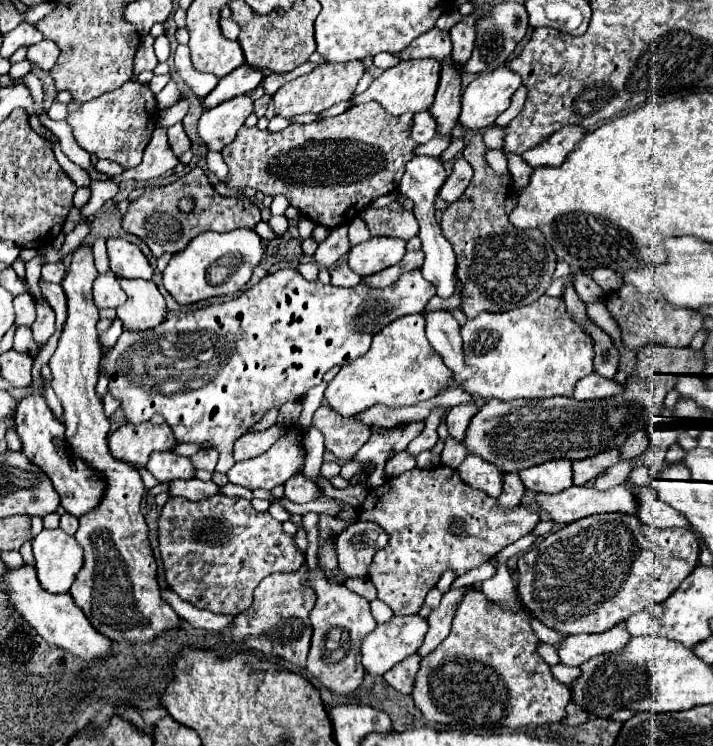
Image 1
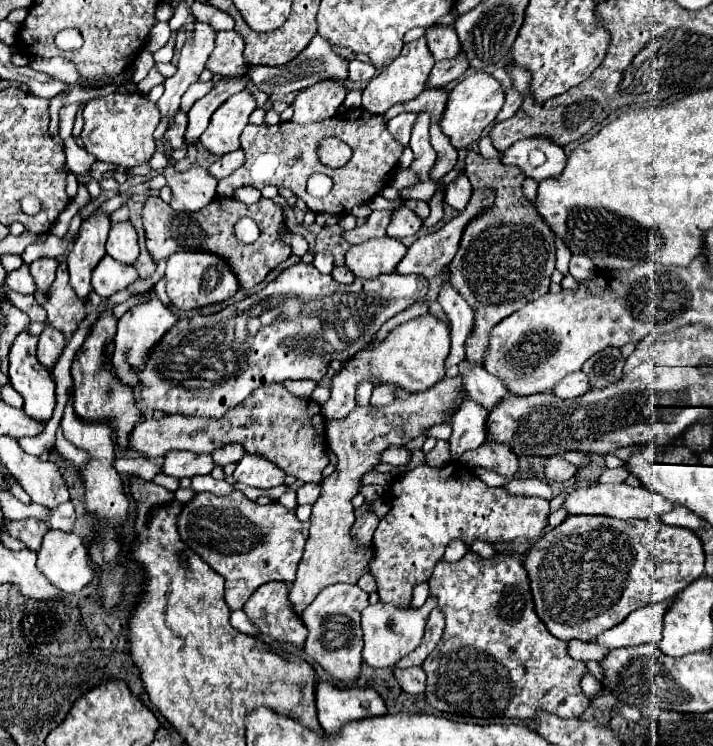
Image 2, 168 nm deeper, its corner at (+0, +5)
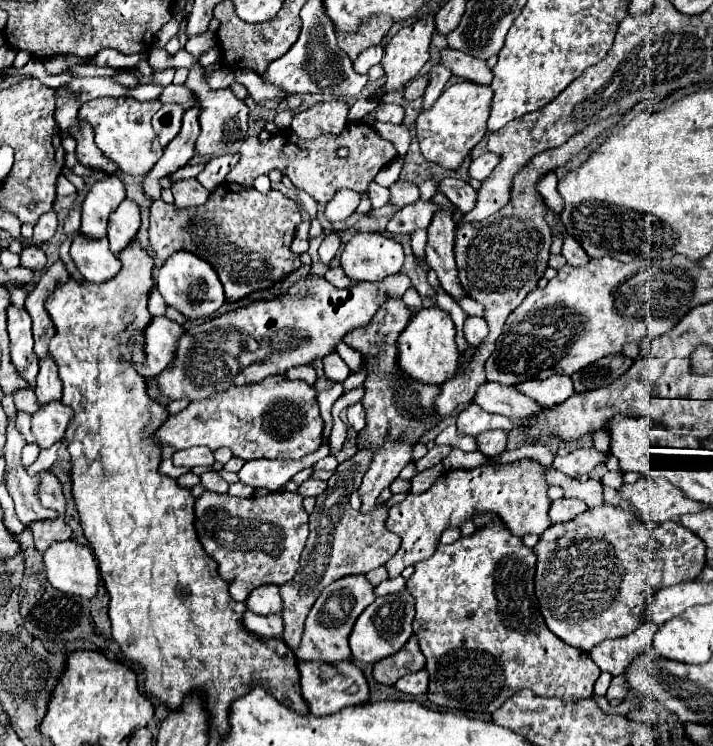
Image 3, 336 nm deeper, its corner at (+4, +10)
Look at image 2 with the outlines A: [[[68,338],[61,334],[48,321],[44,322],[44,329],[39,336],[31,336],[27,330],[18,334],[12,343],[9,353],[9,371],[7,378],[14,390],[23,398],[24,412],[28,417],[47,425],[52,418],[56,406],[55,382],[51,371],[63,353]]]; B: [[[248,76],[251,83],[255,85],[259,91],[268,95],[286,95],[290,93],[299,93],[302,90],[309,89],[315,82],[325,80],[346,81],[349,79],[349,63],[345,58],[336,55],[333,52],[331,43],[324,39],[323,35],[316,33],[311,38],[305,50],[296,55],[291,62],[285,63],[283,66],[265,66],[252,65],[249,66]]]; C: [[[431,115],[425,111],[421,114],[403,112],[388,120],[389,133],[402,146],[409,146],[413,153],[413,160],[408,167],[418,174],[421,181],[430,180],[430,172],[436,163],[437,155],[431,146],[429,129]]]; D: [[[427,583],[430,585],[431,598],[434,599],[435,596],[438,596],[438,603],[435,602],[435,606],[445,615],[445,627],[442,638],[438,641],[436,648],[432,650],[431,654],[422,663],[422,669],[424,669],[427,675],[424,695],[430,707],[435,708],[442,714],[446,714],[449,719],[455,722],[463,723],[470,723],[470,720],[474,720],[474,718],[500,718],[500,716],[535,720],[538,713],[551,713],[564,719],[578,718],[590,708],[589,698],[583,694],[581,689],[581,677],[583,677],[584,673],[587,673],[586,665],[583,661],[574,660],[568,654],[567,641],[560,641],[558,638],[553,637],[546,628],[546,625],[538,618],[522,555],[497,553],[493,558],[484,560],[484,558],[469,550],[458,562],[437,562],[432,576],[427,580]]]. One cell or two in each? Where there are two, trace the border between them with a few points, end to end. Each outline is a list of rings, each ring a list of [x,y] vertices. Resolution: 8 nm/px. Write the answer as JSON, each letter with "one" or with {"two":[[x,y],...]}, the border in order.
{"A":{"two":[[37,336],[36,357],[50,371]]},"B":"one","C":{"two":[[417,115],[411,129],[409,145]]},"D":"one"}

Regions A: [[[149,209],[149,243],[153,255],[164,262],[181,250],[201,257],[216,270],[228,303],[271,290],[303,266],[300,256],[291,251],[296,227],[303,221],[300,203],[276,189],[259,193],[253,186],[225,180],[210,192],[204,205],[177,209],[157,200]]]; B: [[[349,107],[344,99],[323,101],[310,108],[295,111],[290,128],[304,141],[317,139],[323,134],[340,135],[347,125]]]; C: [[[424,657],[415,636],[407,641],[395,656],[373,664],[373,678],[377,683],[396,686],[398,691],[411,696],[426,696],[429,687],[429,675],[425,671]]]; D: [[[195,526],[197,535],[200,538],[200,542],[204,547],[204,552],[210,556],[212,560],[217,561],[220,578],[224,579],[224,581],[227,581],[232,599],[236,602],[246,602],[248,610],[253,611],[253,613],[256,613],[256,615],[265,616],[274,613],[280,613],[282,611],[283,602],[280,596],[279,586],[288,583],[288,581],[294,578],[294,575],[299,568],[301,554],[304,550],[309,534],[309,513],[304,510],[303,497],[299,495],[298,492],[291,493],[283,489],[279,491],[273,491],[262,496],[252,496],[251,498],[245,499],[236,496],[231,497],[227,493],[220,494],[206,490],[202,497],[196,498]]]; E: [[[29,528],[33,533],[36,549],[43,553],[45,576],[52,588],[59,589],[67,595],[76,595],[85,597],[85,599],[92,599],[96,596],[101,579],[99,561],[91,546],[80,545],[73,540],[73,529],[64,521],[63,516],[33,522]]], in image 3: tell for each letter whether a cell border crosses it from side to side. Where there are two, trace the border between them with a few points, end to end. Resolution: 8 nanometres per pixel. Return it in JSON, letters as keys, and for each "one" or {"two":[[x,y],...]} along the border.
{"A":"one","B":"one","C":{"two":[[424,670],[416,670],[405,674],[395,685]]},"D":{"two":[[278,586],[275,584],[261,584],[245,601]]},"E":{"two":[[72,540],[57,541],[44,553]]}}

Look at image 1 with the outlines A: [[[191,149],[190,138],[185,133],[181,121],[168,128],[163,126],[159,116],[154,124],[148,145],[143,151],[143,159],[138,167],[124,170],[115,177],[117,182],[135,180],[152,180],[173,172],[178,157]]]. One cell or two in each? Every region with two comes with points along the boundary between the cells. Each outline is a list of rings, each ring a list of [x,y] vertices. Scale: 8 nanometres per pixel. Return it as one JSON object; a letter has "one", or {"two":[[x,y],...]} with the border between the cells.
{"A":{"two":[[167,128],[166,138],[168,146],[177,158]]}}

